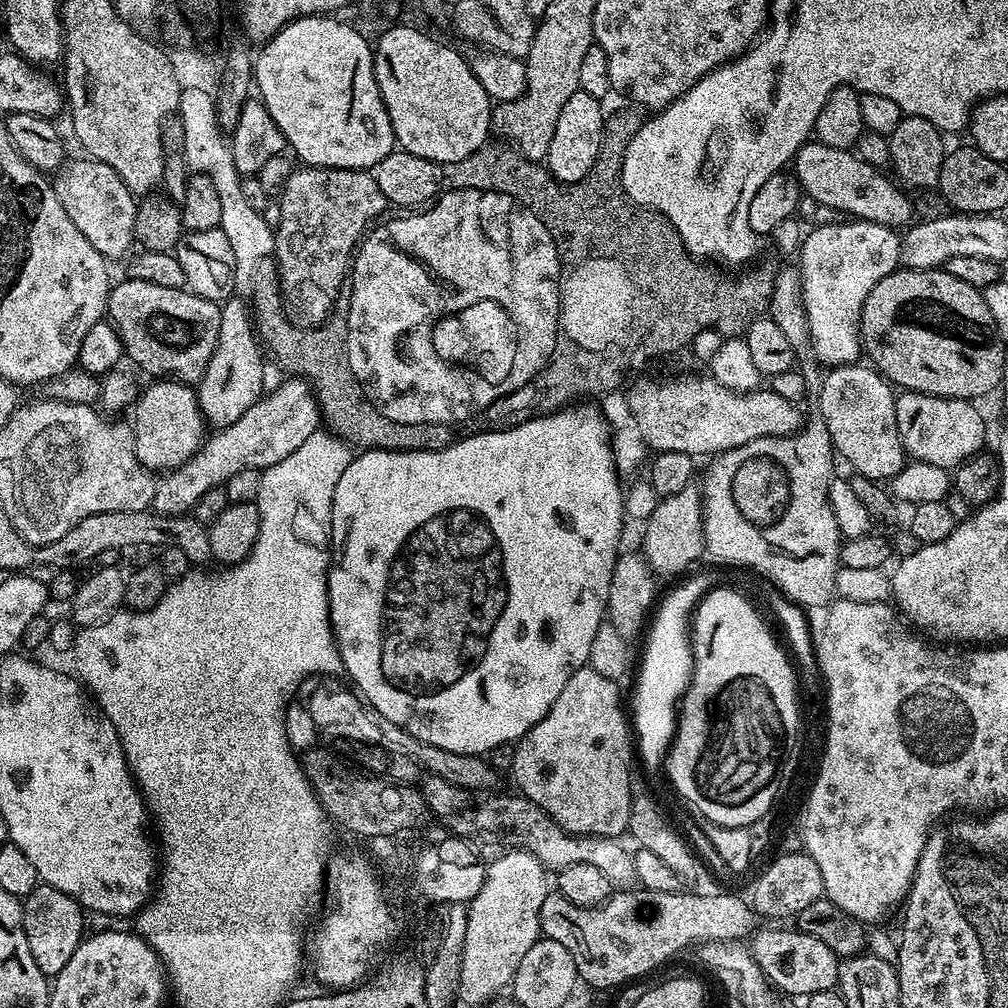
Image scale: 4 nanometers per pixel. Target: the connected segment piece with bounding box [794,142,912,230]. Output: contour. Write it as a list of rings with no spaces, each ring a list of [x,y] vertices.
[[[809,142],[796,151],[795,164],[794,175],[803,195],[857,220],[878,222],[897,230],[903,229],[909,223],[908,215],[912,212],[908,205],[909,193],[899,192],[880,173],[883,171],[877,165],[866,162],[855,151]]]

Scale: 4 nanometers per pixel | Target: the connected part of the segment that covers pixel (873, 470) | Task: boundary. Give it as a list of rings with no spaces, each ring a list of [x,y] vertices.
[[[867,363],[840,364],[825,371],[824,385],[818,393],[818,415],[826,424],[839,459],[841,456],[855,475],[888,482],[904,469],[906,453],[898,434],[896,398],[893,385]]]

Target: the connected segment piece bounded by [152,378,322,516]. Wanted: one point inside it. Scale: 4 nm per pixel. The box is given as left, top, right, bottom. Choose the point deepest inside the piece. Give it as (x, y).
(280, 421)

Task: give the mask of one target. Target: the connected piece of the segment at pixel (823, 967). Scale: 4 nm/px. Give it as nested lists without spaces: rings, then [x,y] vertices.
[[[792,926],[768,927],[772,928],[757,927],[751,934],[750,951],[754,962],[773,988],[788,998],[807,998],[816,992],[831,992],[837,987],[842,960],[834,954],[834,950],[830,950],[830,946],[826,946],[826,942]]]

